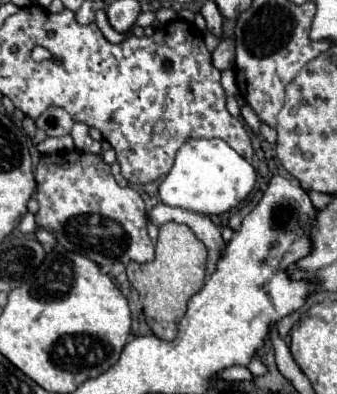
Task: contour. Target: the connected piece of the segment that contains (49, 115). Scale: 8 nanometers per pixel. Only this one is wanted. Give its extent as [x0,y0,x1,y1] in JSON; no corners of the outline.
[37,107,73,137]

